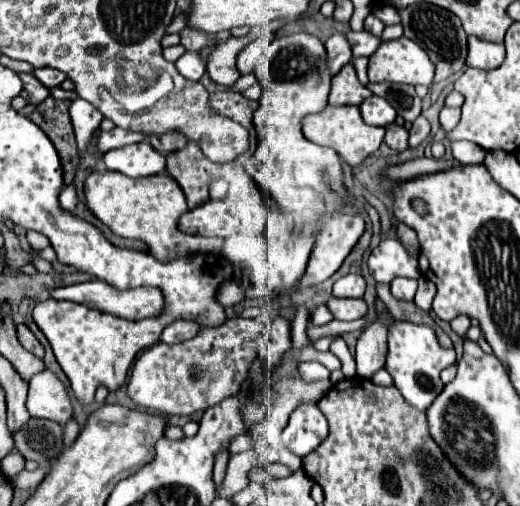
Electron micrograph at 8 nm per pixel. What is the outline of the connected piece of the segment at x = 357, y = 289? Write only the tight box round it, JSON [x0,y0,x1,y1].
[334,275,366,297]

